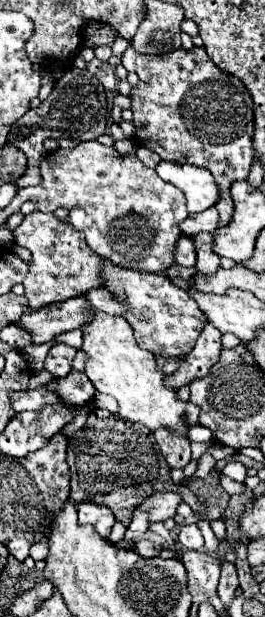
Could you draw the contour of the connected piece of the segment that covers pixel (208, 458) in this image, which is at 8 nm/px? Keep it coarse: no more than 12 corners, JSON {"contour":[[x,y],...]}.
{"contour":[[211,454],[197,460],[193,478],[205,478],[215,466]]}

